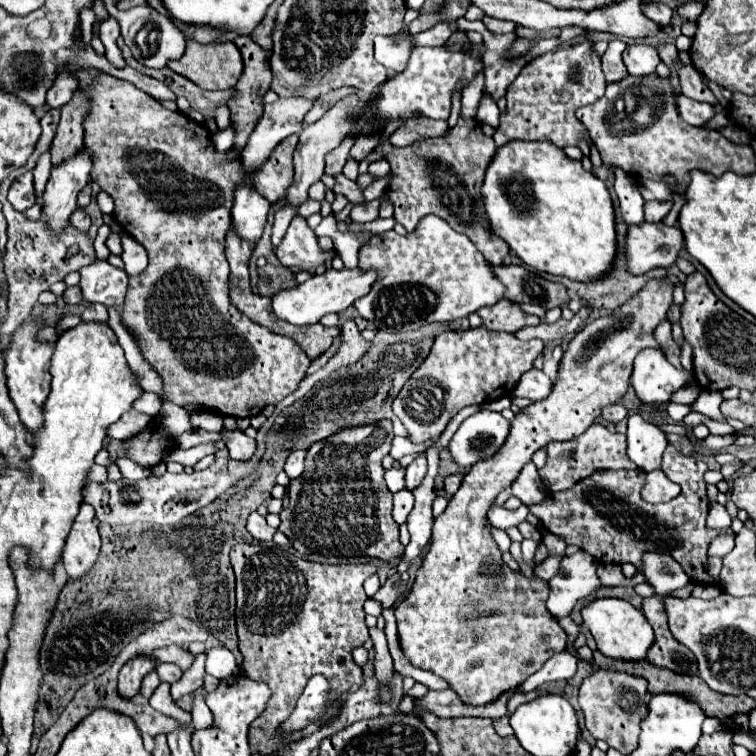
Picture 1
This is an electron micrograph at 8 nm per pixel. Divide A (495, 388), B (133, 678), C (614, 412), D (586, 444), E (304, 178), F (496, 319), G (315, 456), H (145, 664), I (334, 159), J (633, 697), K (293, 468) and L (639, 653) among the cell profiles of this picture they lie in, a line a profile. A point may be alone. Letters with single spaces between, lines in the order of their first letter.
A
B H
C
D
E
F
G
I
J
K
L

